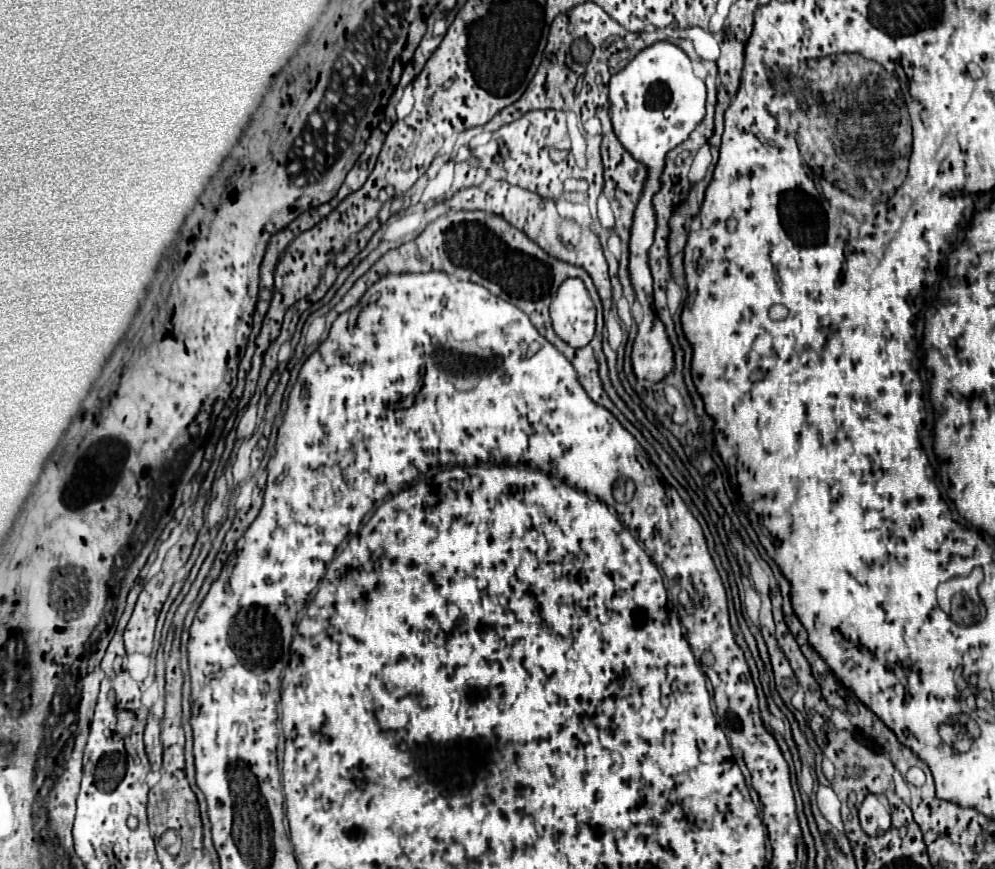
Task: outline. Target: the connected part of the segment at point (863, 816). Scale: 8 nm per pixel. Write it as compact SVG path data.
M869 794L863 800L863 804L859 808L859 820L861 820L861 828L865 830L867 836L881 836L891 826L891 816L881 806L881 802L877 800L875 794Z

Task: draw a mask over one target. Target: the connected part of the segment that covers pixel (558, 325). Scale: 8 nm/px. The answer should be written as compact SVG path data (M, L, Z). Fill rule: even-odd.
M565 280L552 299L549 312L553 330L567 344L583 348L591 342L595 332L595 306L589 300L581 280Z

